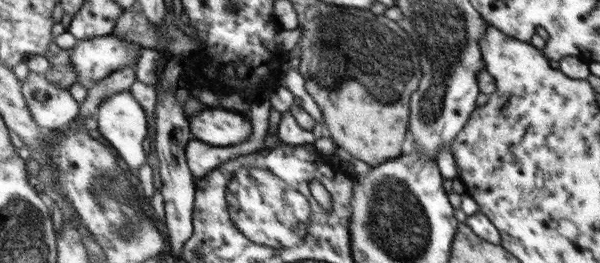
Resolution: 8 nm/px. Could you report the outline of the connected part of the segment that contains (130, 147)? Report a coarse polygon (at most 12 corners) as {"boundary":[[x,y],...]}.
{"boundary":[[130,90],[101,100],[98,129],[131,172],[147,165],[148,122]]}

